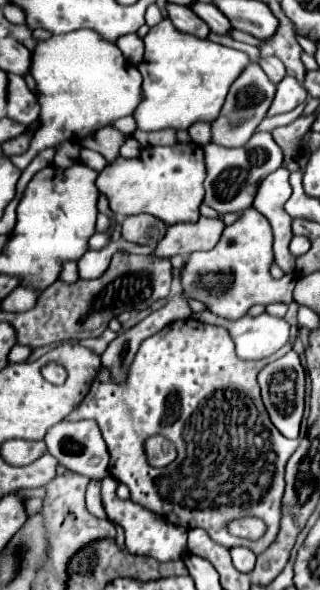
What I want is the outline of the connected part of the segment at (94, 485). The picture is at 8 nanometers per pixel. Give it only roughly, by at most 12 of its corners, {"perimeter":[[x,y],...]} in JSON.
{"perimeter":[[91,479],[87,487],[87,509],[105,519],[101,503],[101,481]]}

